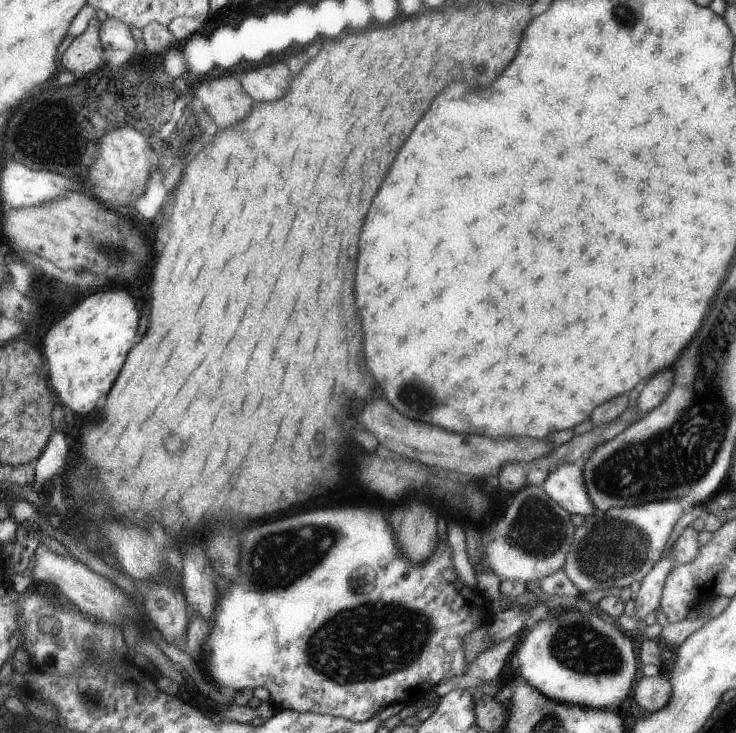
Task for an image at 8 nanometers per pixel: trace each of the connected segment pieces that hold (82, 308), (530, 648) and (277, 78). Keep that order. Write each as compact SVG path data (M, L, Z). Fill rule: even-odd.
M106 287L86 296L62 316L64 318L52 324L44 336L46 375L61 405L86 416L98 406L98 400L110 392L118 378L138 334L140 312L130 292Z
M572 607L561 613L559 617L538 621L533 627L522 630L514 650L509 658L512 671L527 684L534 685L543 696L564 702L564 704L579 705L583 708L616 710L624 700L630 698L636 672L638 658L634 644L628 636L624 636L618 626L608 622L601 613L587 613Z
M266 62L256 66L247 66L244 72L234 74L242 90L258 102L280 100L292 82L292 72L286 62Z

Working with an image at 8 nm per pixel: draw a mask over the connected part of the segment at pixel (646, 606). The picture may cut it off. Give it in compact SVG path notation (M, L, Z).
M668 552L641 582L640 590L637 592L635 601L635 616L627 616L622 614L617 619L617 624L620 624L624 631L634 631L637 628L637 623L644 621L648 614L654 613L660 605L662 599L662 588L664 588L664 580L672 571L675 565L675 560L672 554Z

